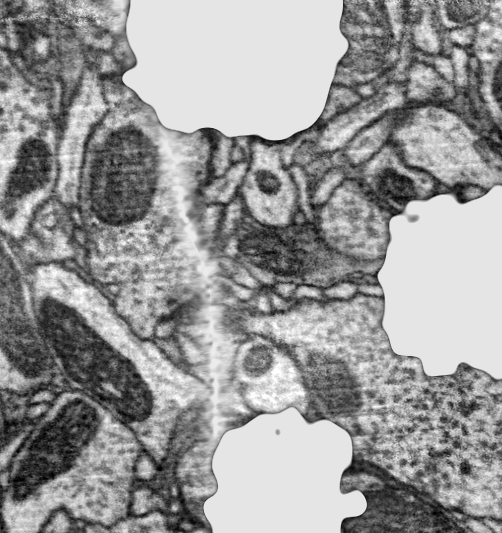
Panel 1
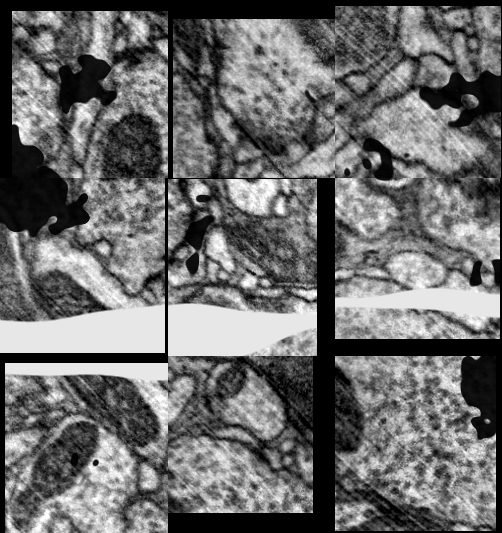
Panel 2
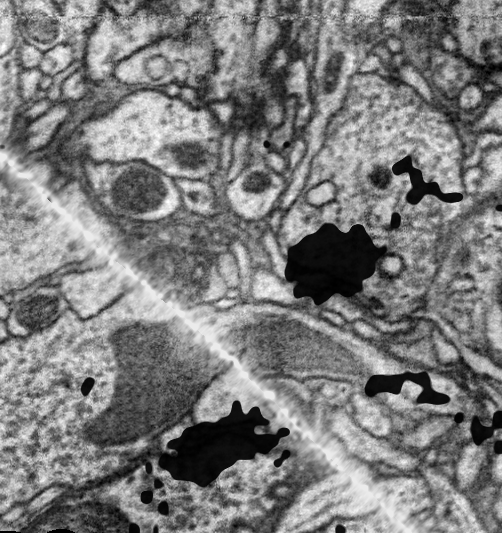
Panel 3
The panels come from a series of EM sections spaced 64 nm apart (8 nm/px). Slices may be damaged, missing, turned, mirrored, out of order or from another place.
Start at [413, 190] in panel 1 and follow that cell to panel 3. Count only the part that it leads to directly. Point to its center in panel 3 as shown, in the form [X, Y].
[134, 192]

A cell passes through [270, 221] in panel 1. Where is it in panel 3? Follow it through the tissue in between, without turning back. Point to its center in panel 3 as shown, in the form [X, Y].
[257, 188]

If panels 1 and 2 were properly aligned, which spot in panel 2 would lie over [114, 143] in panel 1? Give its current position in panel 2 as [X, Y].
[123, 120]

